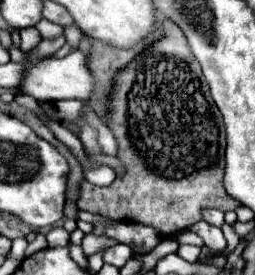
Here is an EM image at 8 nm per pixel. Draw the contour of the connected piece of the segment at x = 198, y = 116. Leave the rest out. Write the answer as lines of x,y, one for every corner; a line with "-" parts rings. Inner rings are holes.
166,20
164,28
168,30
166,36
146,48
126,70
118,74
112,92
110,128
118,140
118,158
126,164
126,174
124,178
114,180
108,188
82,182
78,208
108,216
118,222
130,220
146,224
156,228
162,236
174,236
176,232
186,230
190,224
198,222
204,208
218,208
220,212
228,212
236,210
238,202
232,200
222,186
226,134
220,110
210,96
210,88
180,26
172,20

